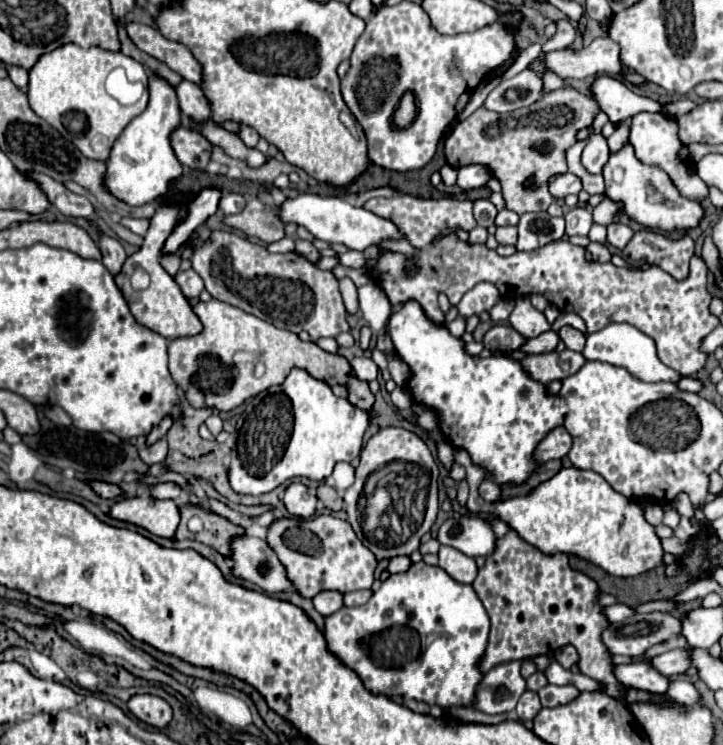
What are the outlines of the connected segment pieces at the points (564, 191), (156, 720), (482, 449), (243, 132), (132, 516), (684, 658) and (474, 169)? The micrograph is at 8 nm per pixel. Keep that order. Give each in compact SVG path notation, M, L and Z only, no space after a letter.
M569 171L563 175L557 175L549 185L549 191L553 197L565 197L569 193L579 193L581 189L583 189L581 179Z
M135 695L127 701L129 711L143 723L163 729L171 721L171 707L157 695Z
M409 301L401 309L393 311L389 315L387 327L395 355L409 367L409 379L405 387L411 393L413 403L423 405L435 413L445 441L453 449L465 449L473 465L483 467L499 487L523 485L539 469L539 463L533 459L537 445L549 435L549 431L565 423L565 399L561 399L561 395L549 395L547 383L529 379L521 363L509 355L491 355L487 359L469 355L465 351L463 339L451 335L445 325L433 323L425 311L421 311L417 301Z
M239 125L239 131L237 131L237 137L247 145L247 147L255 147L257 145L257 141L259 141L259 133L253 129L253 127L249 127L249 125Z
M129 497L117 501L110 510L110 516L125 523L147 529L153 535L171 539L179 527L179 507L171 499L153 497Z
M683 647L683 649L673 649L673 651L667 651L663 655L657 655L653 657L653 667L667 675L667 677L675 677L675 675L681 675L685 673L691 663L689 663L689 651L693 651L693 647Z
M467 165L467 167L459 169L457 185L463 191L469 191L469 189L485 185L489 179L491 179L491 173L487 171L487 167L483 167L483 165Z

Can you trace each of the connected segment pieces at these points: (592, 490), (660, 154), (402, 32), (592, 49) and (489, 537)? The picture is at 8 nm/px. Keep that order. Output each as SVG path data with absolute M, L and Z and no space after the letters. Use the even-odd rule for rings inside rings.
M561 469L531 493L497 503L493 515L501 517L523 541L541 553L575 555L615 577L637 577L663 565L661 539L655 527L645 521L643 507L613 491L595 471Z
M639 113L631 119L631 135L629 135L629 143L635 149L635 155L639 161L649 163L649 165L657 165L661 167L677 185L677 189L681 191L681 195L689 197L689 199L697 199L703 201L707 197L707 185L699 179L699 175L695 173L695 169L681 161L677 157L677 151L681 149L681 141L677 137L677 123L675 119L663 115L663 113Z
M401 1L395 7L379 7L369 19L365 33L359 37L353 55L351 55L351 69L341 79L341 93L351 109L357 123L367 133L369 141L369 159L385 169L391 171L413 171L427 165L435 151L441 135L445 133L447 125L453 121L453 115L461 113L463 107L469 103L471 93L481 83L481 79L491 73L497 65L501 65L513 53L513 33L503 23L493 23L473 33L459 33L459 35L441 35L433 25L429 15L423 11L421 5L411 1ZM411 91L417 101L417 115L409 127L397 129L393 125L393 113L401 101L401 97Z
M609 35L597 37L589 47L583 47L581 51L563 49L563 51L547 53L543 63L539 59L535 59L531 63L531 67L535 71L539 71L541 75L545 71L545 67L549 67L563 79L567 79L567 77L581 79L581 77L603 75L603 73L611 75L611 77L623 75L621 51L619 51L617 43L613 43L613 39L609 39Z
M461 517L461 519L447 519L439 527L437 535L441 545L449 545L459 549L469 557L477 555L491 555L495 547L495 535L489 523L479 517Z

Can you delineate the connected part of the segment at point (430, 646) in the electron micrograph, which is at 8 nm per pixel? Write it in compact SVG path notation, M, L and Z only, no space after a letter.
M419 561L405 573L389 575L365 605L343 607L325 617L325 639L329 649L361 677L373 695L399 695L439 705L449 715L451 707L475 707L473 699L483 679L479 663L489 639L489 615L471 585L457 583L441 567Z

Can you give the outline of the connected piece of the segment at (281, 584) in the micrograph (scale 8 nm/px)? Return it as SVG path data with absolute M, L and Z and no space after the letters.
M247 535L235 539L231 559L235 563L233 573L237 577L251 581L267 593L293 589L293 583L289 583L285 575L283 563L277 559L275 551L267 545L265 539Z

